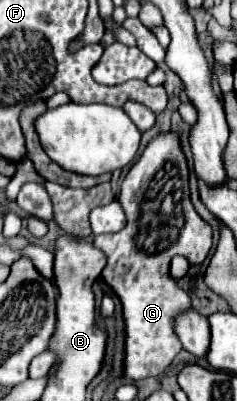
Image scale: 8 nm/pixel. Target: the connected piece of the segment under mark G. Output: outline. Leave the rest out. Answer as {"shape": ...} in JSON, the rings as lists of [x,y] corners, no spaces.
{"shape":[[[167,130],[159,132],[141,152],[141,156],[135,160],[135,164],[129,168],[123,184],[119,202],[125,208],[127,214],[127,226],[121,232],[115,234],[101,234],[93,238],[93,244],[101,248],[107,256],[107,266],[103,268],[105,282],[113,288],[113,292],[123,302],[123,316],[125,316],[125,378],[141,380],[149,376],[159,376],[163,370],[173,362],[173,358],[181,352],[181,340],[175,334],[175,318],[181,312],[187,312],[191,308],[191,298],[185,290],[179,290],[175,286],[175,280],[169,274],[169,262],[175,254],[185,256],[191,264],[199,264],[207,258],[211,248],[211,226],[201,220],[201,216],[195,212],[191,204],[189,194],[189,166],[187,158],[181,148],[181,138],[177,132]]]}

